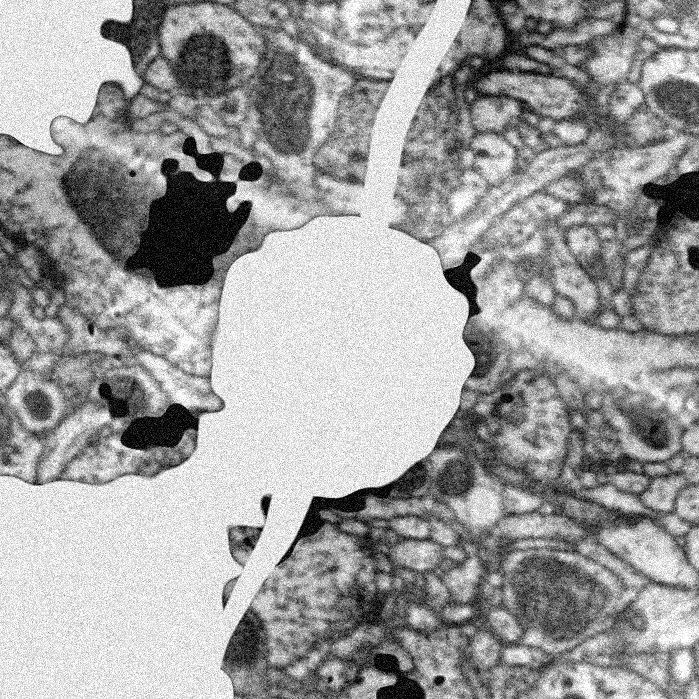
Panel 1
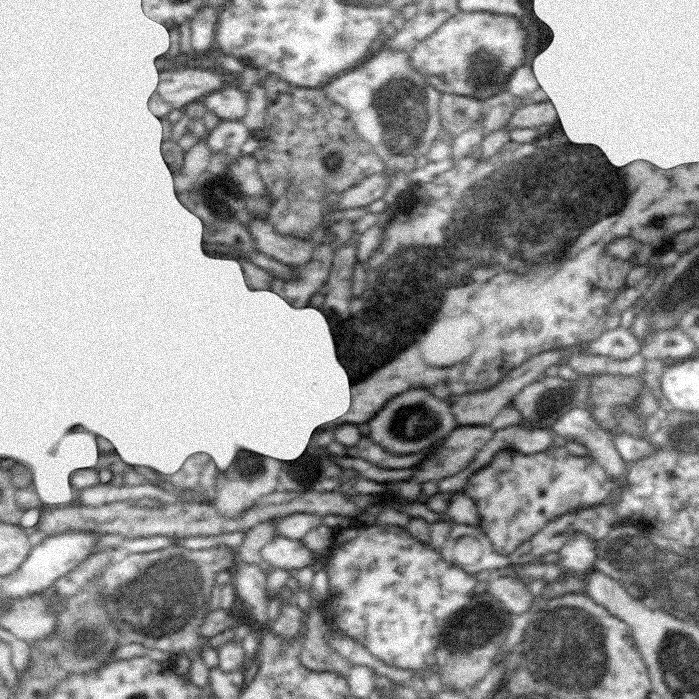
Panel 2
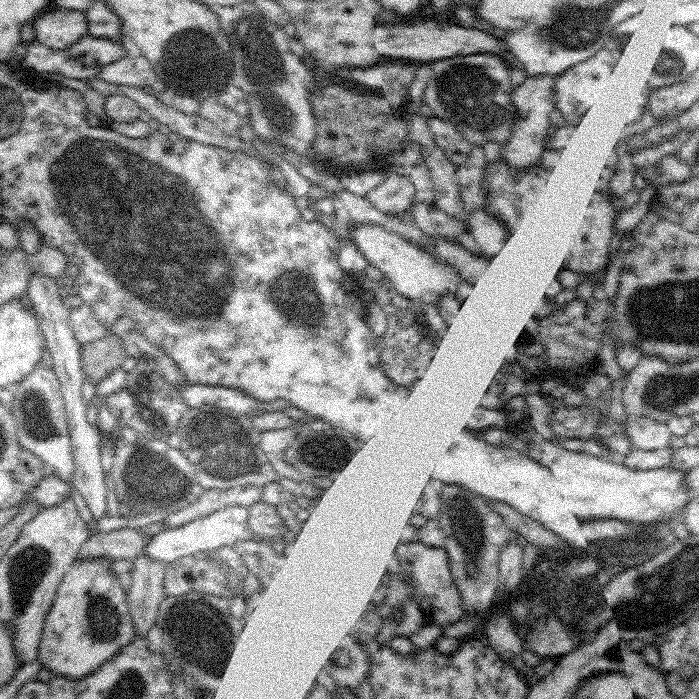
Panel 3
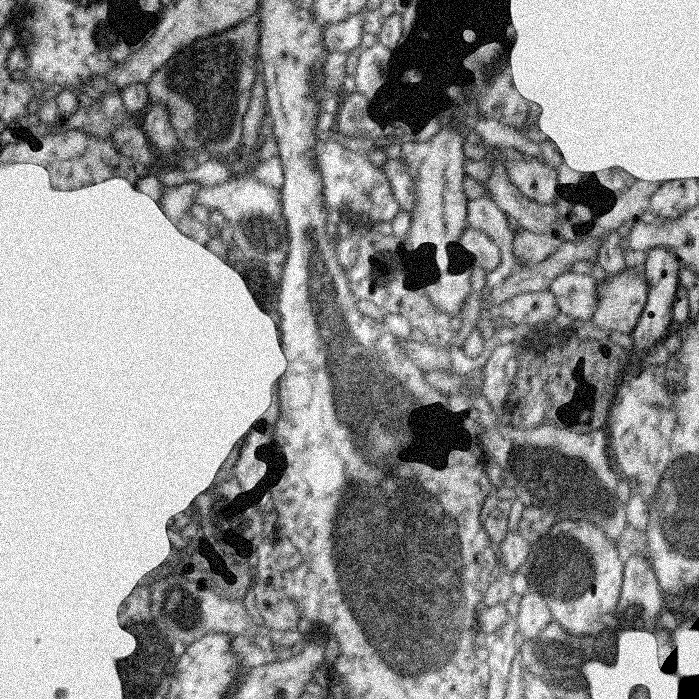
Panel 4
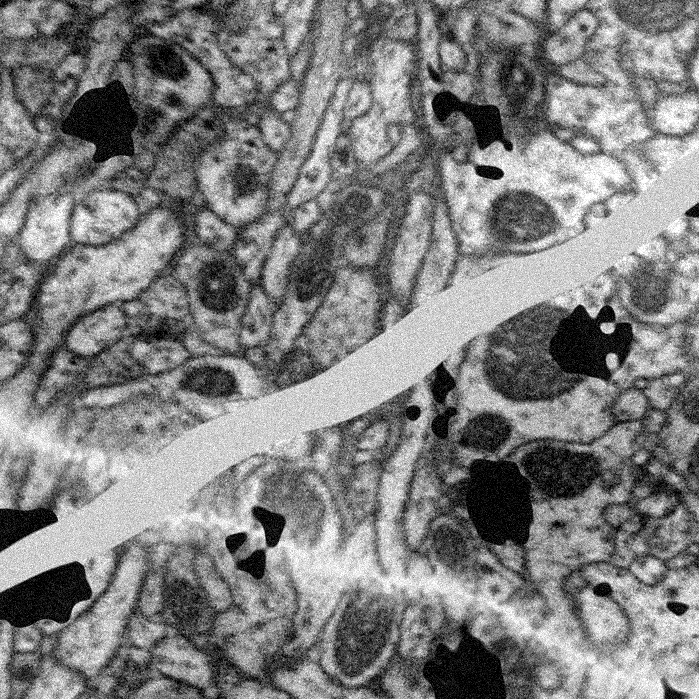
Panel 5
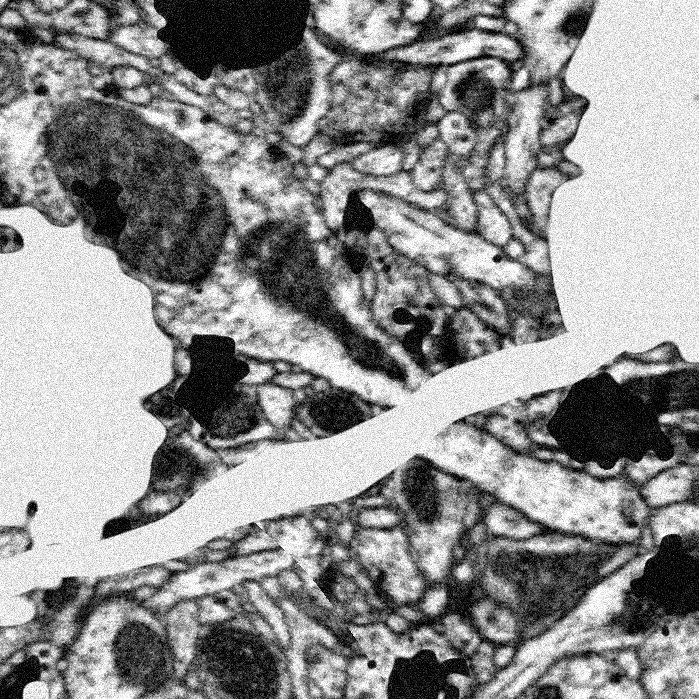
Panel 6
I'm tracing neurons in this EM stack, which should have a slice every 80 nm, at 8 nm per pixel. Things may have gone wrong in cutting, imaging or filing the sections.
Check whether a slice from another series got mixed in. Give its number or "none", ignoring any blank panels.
5

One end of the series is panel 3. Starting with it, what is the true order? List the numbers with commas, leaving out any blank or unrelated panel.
3, 6, 4, 1, 2

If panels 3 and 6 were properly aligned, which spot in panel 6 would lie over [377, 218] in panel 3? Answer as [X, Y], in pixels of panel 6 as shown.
[371, 177]

